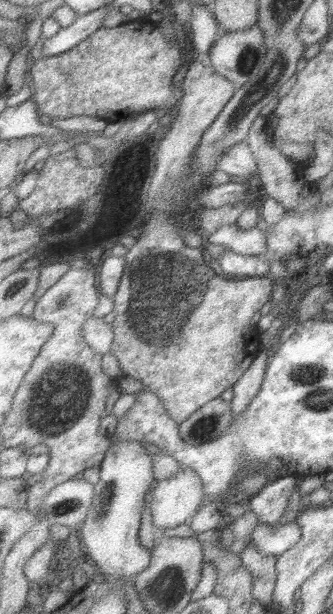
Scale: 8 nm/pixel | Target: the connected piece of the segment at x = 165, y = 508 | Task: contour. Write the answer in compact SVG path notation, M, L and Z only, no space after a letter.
M183 468L153 492L153 524L157 534L189 524L205 508L205 484L197 470Z

